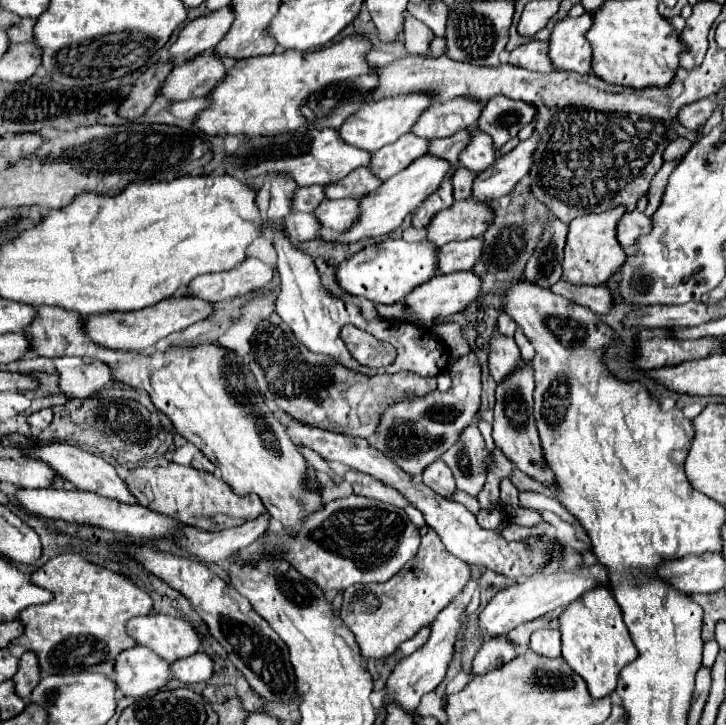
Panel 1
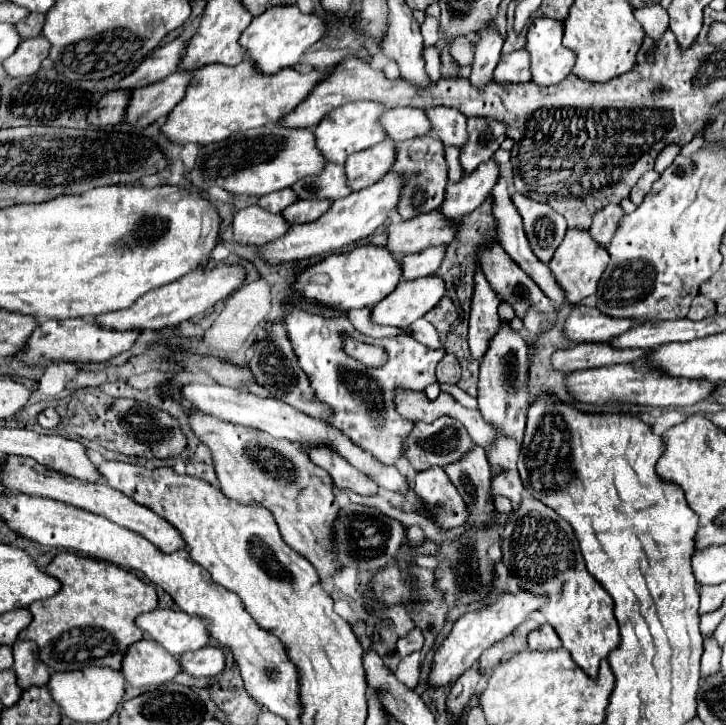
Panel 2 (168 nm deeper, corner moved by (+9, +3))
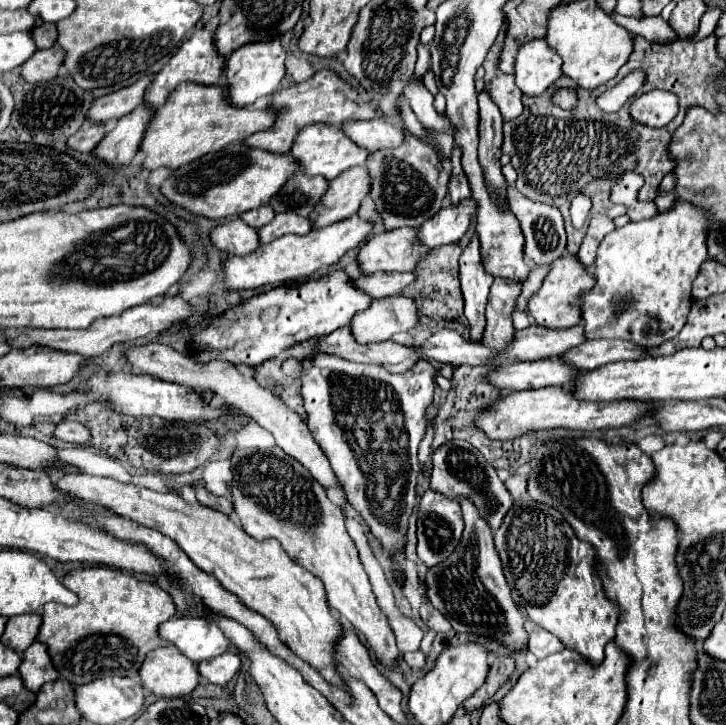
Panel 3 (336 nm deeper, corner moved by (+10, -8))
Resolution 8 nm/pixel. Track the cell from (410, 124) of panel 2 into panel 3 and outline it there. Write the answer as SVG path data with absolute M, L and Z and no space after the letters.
M382 118L344 124L342 130L354 144L368 152L376 152L380 148L396 148L396 144L404 142L404 132Z

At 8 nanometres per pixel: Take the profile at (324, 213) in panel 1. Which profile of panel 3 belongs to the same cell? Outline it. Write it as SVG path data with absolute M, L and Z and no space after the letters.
M284 212L284 214L276 214L270 224L258 228L258 238L260 238L260 244L268 244L284 234L302 236L308 230L312 230L312 226L308 224L308 218L300 218L300 216L292 216L292 212Z

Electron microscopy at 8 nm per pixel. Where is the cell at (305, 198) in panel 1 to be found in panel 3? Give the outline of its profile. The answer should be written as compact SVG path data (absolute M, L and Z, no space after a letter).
M262 206L262 208L254 208L254 210L248 210L248 212L242 212L240 218L252 228L260 228L260 226L268 224L274 218L274 210L270 206Z

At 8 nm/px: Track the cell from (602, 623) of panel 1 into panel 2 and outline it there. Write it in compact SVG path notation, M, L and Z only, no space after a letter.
M525 495L515 517L507 521L503 537L505 567L519 579L519 587L535 593L547 591L551 595L545 609L541 609L545 621L557 631L575 665L595 679L601 659L619 647L621 637L613 615L613 599L587 571L571 525L535 497Z

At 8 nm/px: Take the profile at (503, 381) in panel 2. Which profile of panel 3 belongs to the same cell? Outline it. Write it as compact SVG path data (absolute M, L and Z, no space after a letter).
M494 278L486 306L486 328L482 340L488 340L488 344L496 344L496 348L512 340L512 310L516 308L516 298L520 296L520 290L522 282L518 280Z

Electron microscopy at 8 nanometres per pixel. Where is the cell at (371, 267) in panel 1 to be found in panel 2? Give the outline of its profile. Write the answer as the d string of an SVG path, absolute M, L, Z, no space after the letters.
M359 245L353 251L327 255L321 263L307 267L295 281L295 289L303 299L319 301L323 305L351 311L359 307L373 307L393 293L403 275L401 261L387 249L377 245Z

